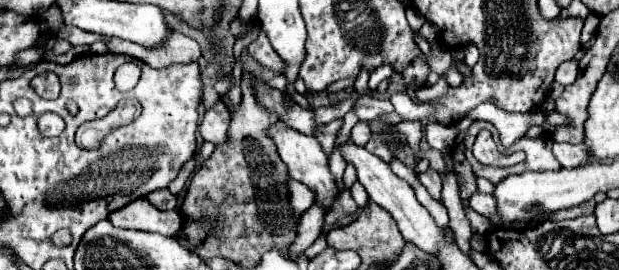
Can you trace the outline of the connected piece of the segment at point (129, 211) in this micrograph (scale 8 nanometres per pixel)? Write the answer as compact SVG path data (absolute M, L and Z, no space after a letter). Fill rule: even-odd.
M147 199L125 205L121 211L109 215L109 221L121 229L155 231L167 237L175 237L181 229L181 215L177 211L159 211Z

